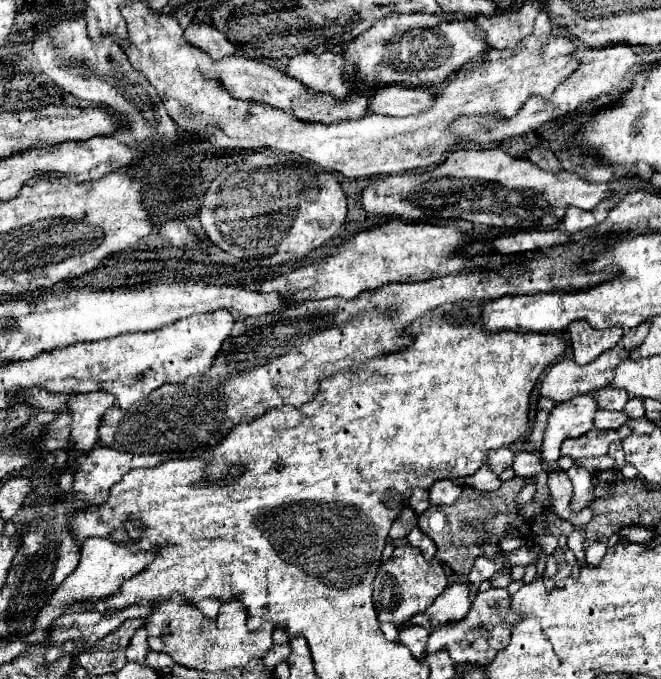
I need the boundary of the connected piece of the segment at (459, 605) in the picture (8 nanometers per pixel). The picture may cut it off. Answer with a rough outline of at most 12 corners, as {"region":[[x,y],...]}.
{"region":[[468,585],[446,587],[426,609],[402,627],[434,629],[468,615]]}

